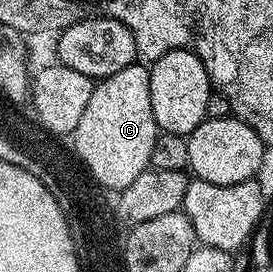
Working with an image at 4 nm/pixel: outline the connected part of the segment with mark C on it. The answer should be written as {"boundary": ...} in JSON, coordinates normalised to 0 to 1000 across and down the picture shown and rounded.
{"boundary":[[[520,239],[443,250],[443,265],[414,265],[414,279],[352,298],[326,382],[311,382],[311,412],[297,412],[297,441],[267,482],[267,537],[304,555],[311,603],[333,610],[333,629],[363,640],[374,669],[407,669],[407,684],[451,695],[553,610],[575,489],[560,382],[546,368],[553,265]]]}

